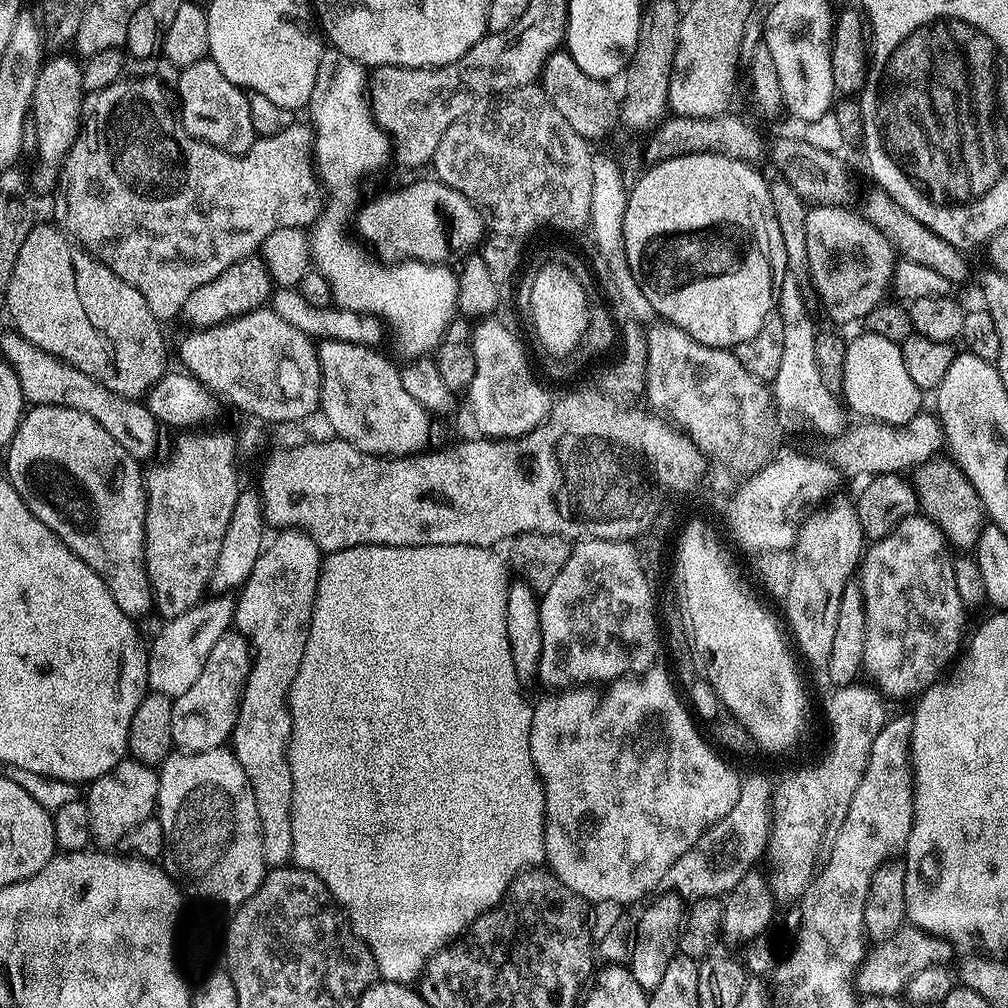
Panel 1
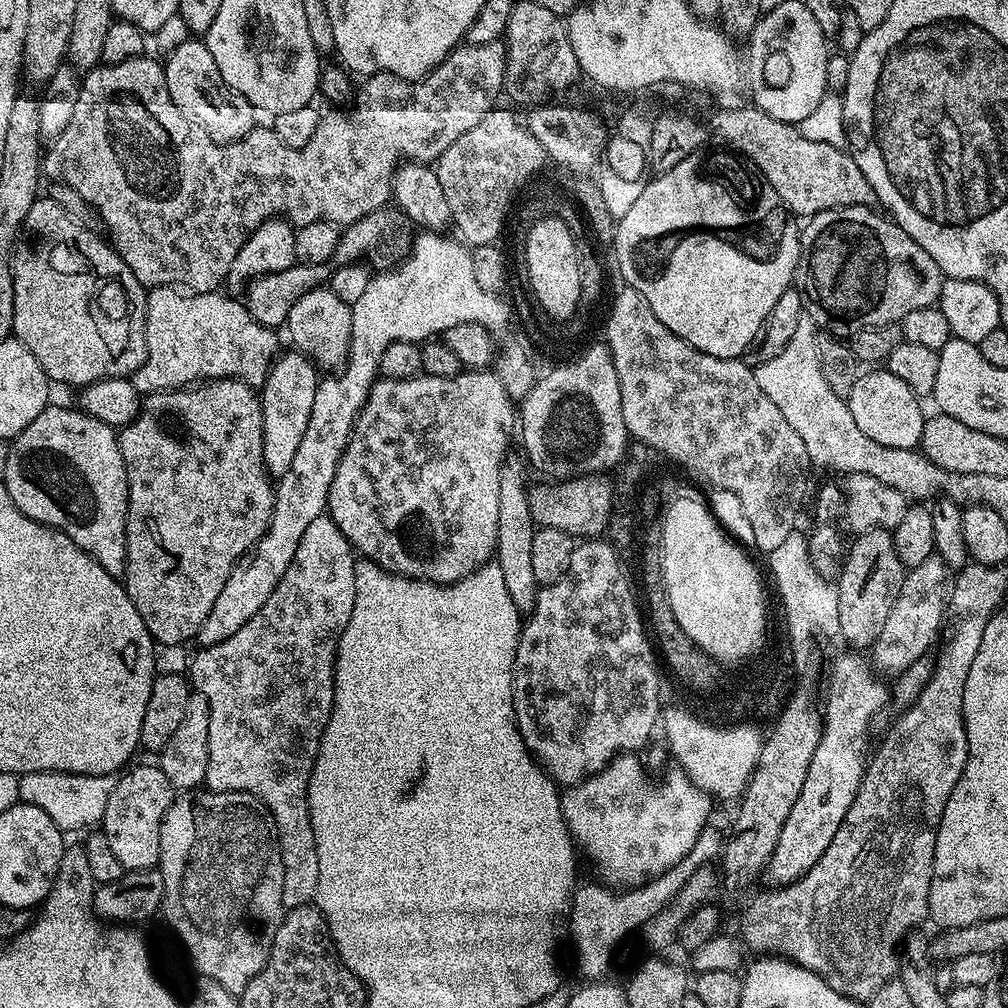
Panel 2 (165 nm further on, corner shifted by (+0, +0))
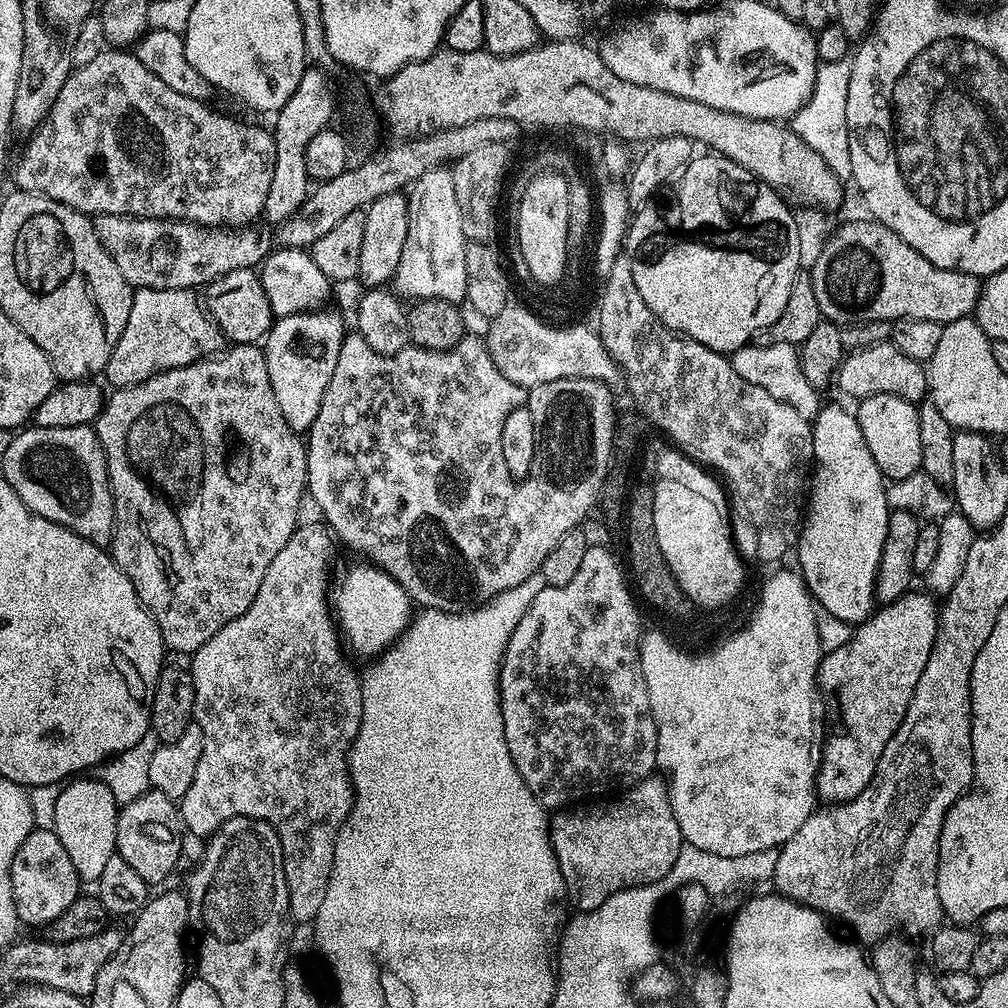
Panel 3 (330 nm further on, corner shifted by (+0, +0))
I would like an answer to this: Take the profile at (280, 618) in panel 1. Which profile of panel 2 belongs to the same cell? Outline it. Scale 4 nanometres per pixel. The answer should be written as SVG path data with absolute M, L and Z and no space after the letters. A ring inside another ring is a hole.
M325 514L314 518L310 527L302 533L302 542L298 542L298 550L294 554L294 562L282 574L282 582L274 586L274 594L262 602L262 610L242 626L230 638L226 638L217 644L201 647L200 653L192 660L192 676L190 684L202 698L206 698L210 710L210 738L208 739L208 761L206 762L206 778L204 784L210 792L245 792L254 798L258 798L264 805L269 817L276 822L276 833L280 843L282 854L282 866L284 877L282 878L282 902L285 909L297 908L303 904L312 904L316 899L318 890L318 850L314 846L314 830L310 822L310 806L308 805L308 787L310 786L310 774L314 770L314 762L318 754L320 739L324 733L324 727L328 721L328 715L332 713L332 675L336 669L336 647L342 638L342 630L346 630L346 622L350 622L350 610L354 610L354 574L357 561L352 560L354 549L348 543L348 539L338 530L331 515Z

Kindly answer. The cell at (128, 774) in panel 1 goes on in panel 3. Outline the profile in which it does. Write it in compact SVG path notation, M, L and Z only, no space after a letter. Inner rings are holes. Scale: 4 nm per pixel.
M150 790L134 802L120 808L118 834L116 835L116 851L131 868L142 874L149 886L160 884L176 868L180 860L180 832L182 821L178 811L177 801L171 800L166 794Z

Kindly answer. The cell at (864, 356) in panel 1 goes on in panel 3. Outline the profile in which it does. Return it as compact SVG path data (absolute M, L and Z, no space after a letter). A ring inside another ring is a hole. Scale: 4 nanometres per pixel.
M894 394L865 396L857 404L860 405L855 405L854 411L858 426L862 426L862 438L866 438L866 446L870 446L870 454L874 454L874 462L878 462L885 481L910 478L910 474L921 471L922 441L918 435L917 405Z

